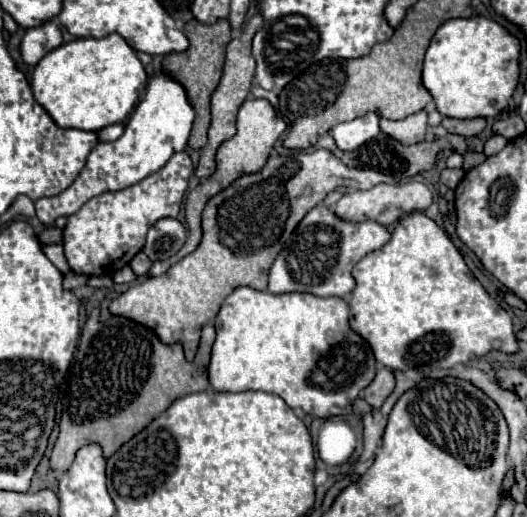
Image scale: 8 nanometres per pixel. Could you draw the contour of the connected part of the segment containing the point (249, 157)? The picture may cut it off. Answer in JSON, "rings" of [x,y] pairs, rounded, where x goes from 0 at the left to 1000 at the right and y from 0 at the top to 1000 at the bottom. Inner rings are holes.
{"rings":[[[469,191],[454,219],[450,219],[450,257],[446,265],[431,269],[419,277],[419,284],[412,288],[412,327],[408,335],[393,346],[393,350],[381,350],[359,377],[355,377],[355,389],[351,389],[351,424],[355,424],[355,466],[347,474],[347,482],[336,489],[336,501],[366,489],[381,466],[381,408],[389,400],[389,393],[408,377],[416,373],[416,358],[419,362],[431,362],[450,338],[457,335],[491,335],[491,327],[499,327],[499,319],[507,315],[507,304],[518,288],[518,277],[529,269],[529,261],[541,253],[541,234],[526,226],[522,211],[514,207],[510,195],[503,191]]]}

